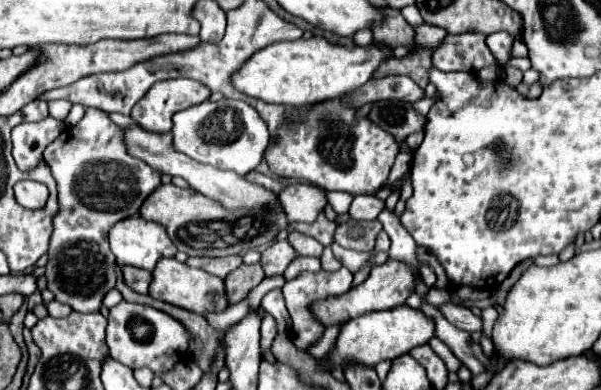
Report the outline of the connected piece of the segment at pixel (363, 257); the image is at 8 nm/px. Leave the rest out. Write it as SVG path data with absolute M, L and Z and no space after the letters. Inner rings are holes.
M333 243L331 249L333 249L333 255L337 257L337 261L341 261L341 265L345 265L351 273L355 273L357 269L361 269L365 265L365 261L369 259L369 253L359 253L359 251L343 249L337 243Z

